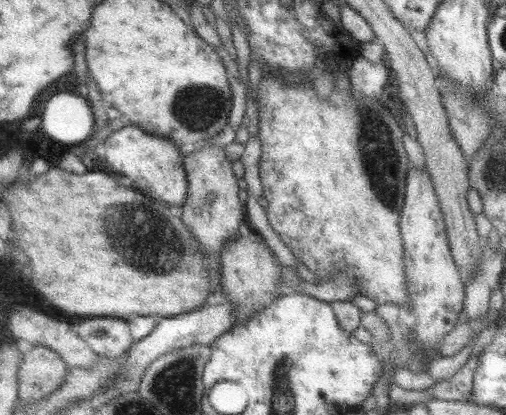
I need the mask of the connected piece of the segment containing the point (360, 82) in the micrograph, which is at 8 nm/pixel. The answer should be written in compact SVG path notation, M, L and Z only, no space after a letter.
M361 55L353 62L350 68L353 92L359 96L371 96L377 98L388 88L390 76L393 76L393 69L388 61L380 64L372 64L366 57Z

